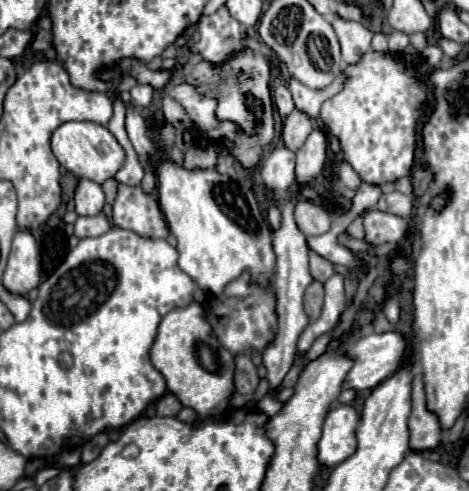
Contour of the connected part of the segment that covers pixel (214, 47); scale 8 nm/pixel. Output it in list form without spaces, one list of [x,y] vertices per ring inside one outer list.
[[[222,6],[214,16],[200,18],[198,32],[196,32],[196,44],[192,46],[192,50],[200,52],[202,58],[214,64],[220,64],[230,54],[242,48],[244,36],[246,34],[242,26]]]

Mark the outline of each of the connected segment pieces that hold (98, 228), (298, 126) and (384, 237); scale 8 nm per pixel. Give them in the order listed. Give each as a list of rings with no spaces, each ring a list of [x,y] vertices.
[[[104,214],[98,216],[80,216],[74,224],[74,234],[76,238],[90,238],[90,236],[100,236],[106,234],[112,228],[108,218]]]
[[[294,110],[284,122],[282,140],[290,150],[298,150],[306,142],[312,128],[314,128],[314,122],[310,120],[310,116],[302,110]]]
[[[370,210],[364,216],[364,228],[366,228],[366,242],[370,244],[400,244],[408,232],[410,222],[406,218],[398,218],[396,214],[386,214],[380,210]]]

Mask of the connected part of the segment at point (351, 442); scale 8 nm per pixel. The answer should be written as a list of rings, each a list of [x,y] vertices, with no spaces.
[[[338,404],[332,406],[322,428],[322,438],[318,440],[318,462],[322,466],[336,466],[354,454],[356,450],[356,426],[360,416],[352,406]]]

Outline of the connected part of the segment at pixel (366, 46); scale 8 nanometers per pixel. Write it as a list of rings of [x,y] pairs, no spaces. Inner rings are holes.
[[[334,16],[332,26],[340,40],[342,60],[346,64],[358,62],[358,58],[362,58],[362,54],[366,54],[370,50],[372,32],[362,22],[350,22],[350,20],[342,20],[342,18]]]

